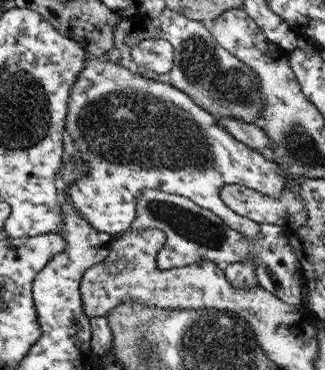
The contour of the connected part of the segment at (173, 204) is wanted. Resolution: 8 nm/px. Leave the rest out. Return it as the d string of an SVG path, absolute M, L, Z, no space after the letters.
M146 190L137 200L137 218L129 230L144 230L145 228L160 228L166 232L168 240L158 258L162 269L170 270L199 261L210 261L220 265L238 262L254 263L257 268L259 285L268 289L274 296L286 301L286 304L298 305L305 302L308 290L300 282L301 262L297 254L292 252L286 237L287 229L282 225L260 225L261 236L249 238L232 229L217 214L210 209L202 208L185 196L172 195L160 190Z

